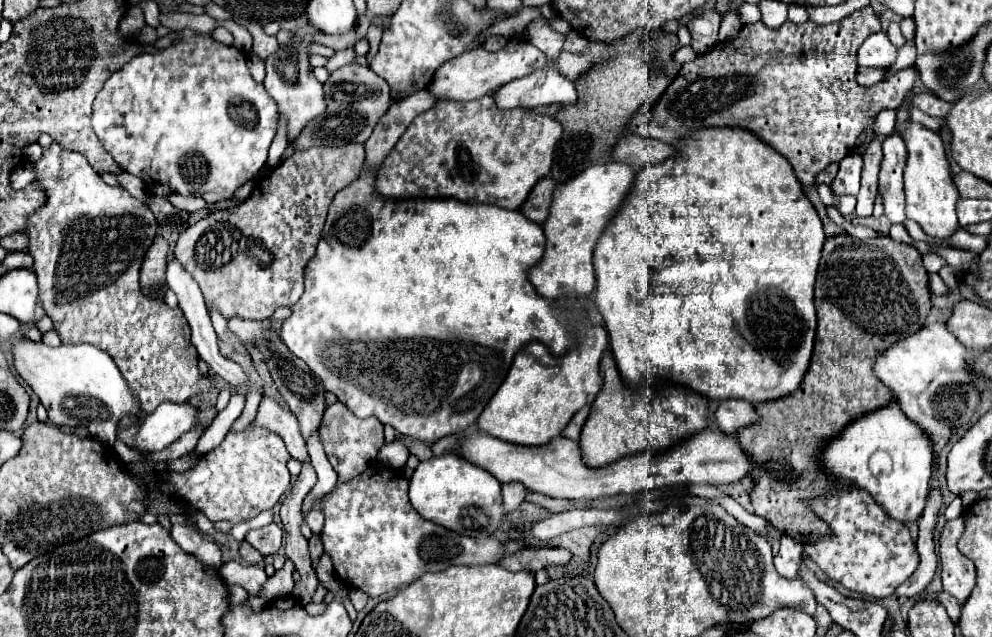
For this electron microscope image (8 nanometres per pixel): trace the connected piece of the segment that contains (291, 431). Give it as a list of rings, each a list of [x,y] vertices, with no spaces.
[[[264,395],[262,401],[260,401],[260,407],[258,407],[258,415],[256,415],[254,421],[258,425],[268,427],[270,431],[278,433],[286,441],[286,447],[288,447],[288,451],[290,451],[290,455],[294,459],[308,461],[308,453],[306,453],[306,447],[304,447],[304,439],[300,437],[298,421],[292,415],[292,411],[288,411],[286,407],[282,407],[270,395]]]

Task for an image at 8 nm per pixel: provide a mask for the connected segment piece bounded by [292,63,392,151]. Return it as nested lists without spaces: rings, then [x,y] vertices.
[[[350,63],[336,69],[324,83],[324,97],[328,101],[326,113],[316,117],[316,121],[308,125],[308,129],[304,129],[304,133],[292,143],[300,151],[314,145],[342,145],[350,141],[364,143],[392,103],[386,81],[370,71],[364,63]]]

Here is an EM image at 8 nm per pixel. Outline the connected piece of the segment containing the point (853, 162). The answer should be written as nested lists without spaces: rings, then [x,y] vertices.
[[[850,153],[840,161],[840,171],[836,179],[830,183],[830,189],[836,197],[844,195],[858,195],[860,189],[860,171],[862,171],[862,157],[858,153]]]

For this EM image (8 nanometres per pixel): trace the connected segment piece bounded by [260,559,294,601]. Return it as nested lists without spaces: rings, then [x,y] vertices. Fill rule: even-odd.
[[[286,559],[284,567],[280,571],[276,571],[270,579],[266,579],[260,595],[268,601],[276,601],[280,597],[286,597],[292,593],[292,587],[294,587],[294,579],[292,579],[292,571],[294,571],[294,565],[290,559]]]

